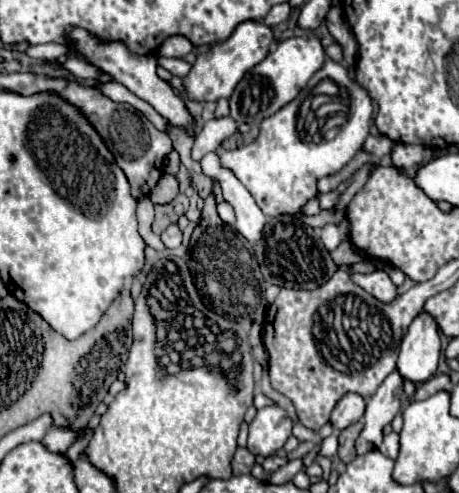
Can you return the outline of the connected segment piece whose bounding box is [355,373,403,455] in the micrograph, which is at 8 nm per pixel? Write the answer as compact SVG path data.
M391 373L383 385L377 389L375 397L367 401L367 409L363 415L363 431L355 441L357 455L365 455L371 449L377 449L383 439L383 427L393 421L393 417L399 413L401 407L401 395L403 395L403 379L399 373Z

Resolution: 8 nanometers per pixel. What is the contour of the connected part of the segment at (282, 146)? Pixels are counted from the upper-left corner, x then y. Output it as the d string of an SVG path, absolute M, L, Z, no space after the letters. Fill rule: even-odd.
M327 57L323 67L311 77L309 85L291 103L287 103L275 115L263 119L263 123L259 127L259 137L251 145L239 147L235 151L225 151L223 147L219 147L217 153L221 157L221 163L239 177L239 181L255 197L257 205L261 207L261 211L267 217L273 217L273 215L279 215L279 213L297 215L297 213L301 213L305 209L305 205L311 199L315 199L317 181L341 171L355 157L355 153L361 151L361 147L363 147L363 143L365 143L365 139L369 135L371 115L373 115L373 105L371 105L371 99L369 99L367 91L363 87L359 87L355 81L349 79L343 65L339 65L339 63L335 63L333 59ZM323 79L331 79L339 87L339 93L335 97L331 97L331 101L315 107L313 89Z

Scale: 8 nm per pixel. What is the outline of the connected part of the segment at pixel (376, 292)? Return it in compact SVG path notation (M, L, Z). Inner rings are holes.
M381 269L375 273L369 273L369 275L353 273L351 279L381 303L391 303L397 297L397 287L389 279L389 275L383 273Z

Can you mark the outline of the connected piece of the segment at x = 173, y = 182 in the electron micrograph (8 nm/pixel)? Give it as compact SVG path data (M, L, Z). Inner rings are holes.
M163 175L159 179L159 183L155 185L155 189L149 193L149 199L153 203L169 203L169 201L175 199L177 193L179 193L177 179L173 175Z

